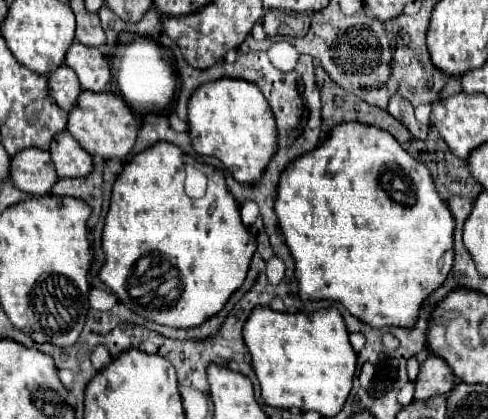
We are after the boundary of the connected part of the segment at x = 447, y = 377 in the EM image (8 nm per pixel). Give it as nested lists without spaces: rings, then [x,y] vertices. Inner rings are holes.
[[[436,355],[426,357],[426,361],[420,363],[418,379],[414,381],[414,399],[428,399],[434,395],[446,395],[452,391],[456,383],[456,377],[452,369]]]

